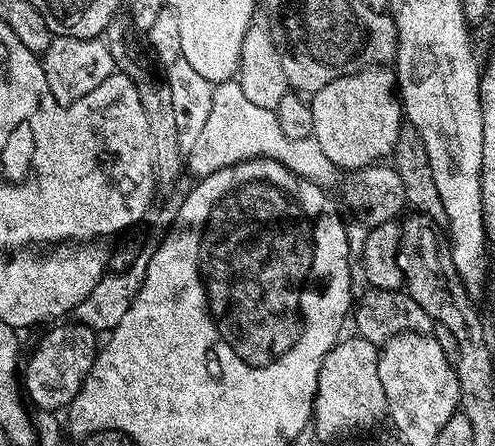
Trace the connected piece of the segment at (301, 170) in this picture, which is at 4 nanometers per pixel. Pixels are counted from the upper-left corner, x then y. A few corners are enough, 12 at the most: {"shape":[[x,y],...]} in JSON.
{"shape":[[217,82],[187,150],[204,178],[270,158],[314,185],[340,177],[315,137],[289,139],[277,112]]}

